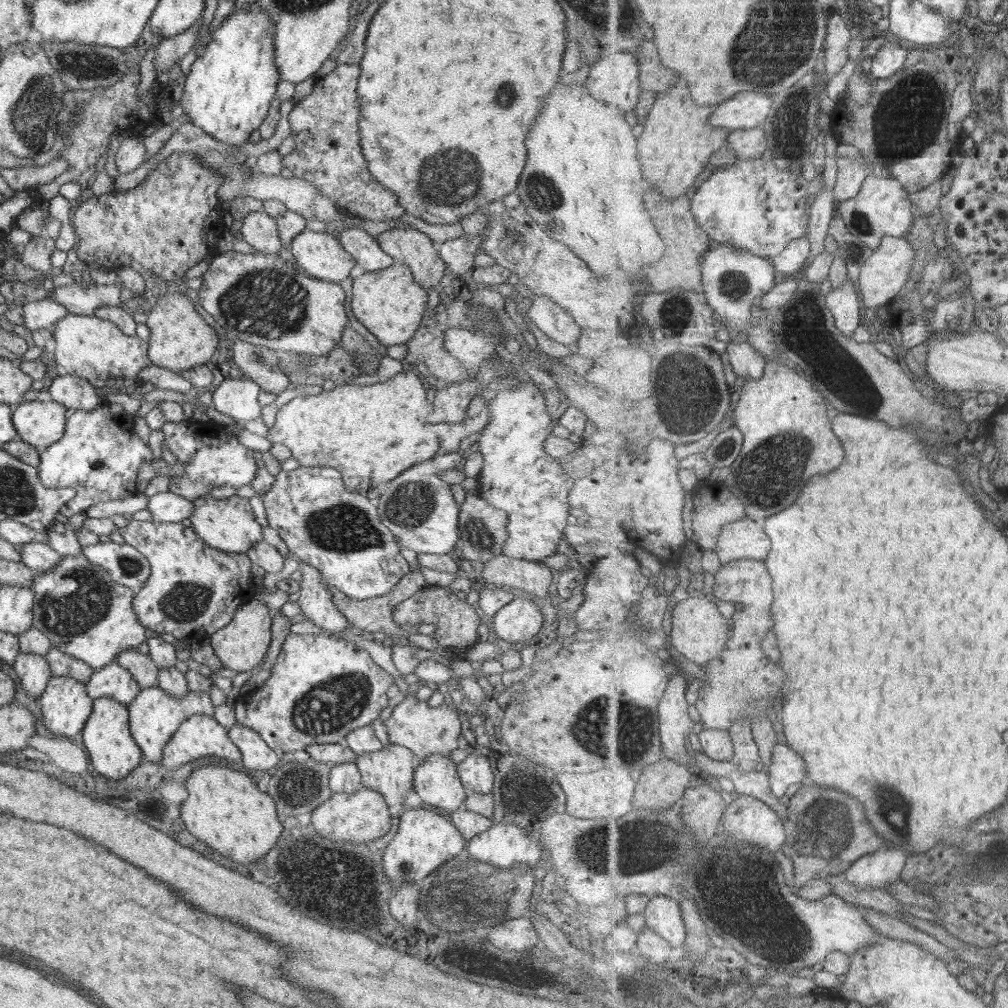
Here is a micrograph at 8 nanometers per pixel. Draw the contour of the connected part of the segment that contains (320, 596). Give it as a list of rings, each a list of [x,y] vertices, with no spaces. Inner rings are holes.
[[[299,562],[302,571],[301,590],[298,604],[301,613],[321,629],[330,634],[348,631],[349,622],[332,601],[332,593],[328,591],[326,582],[321,579],[318,570],[314,566]]]

